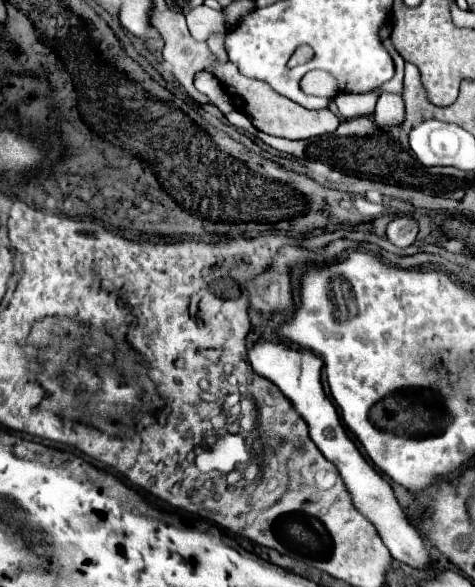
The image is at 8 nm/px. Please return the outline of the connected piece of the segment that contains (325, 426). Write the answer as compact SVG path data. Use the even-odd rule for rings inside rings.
M258 341L248 351L248 359L252 363L252 369L258 375L270 379L284 393L284 397L292 403L292 407L296 407L296 413L308 425L310 439L316 443L316 447L322 451L322 455L330 463L336 465L336 469L340 471L344 485L352 497L354 507L360 513L364 513L370 523L374 523L374 527L376 527L382 543L388 547L390 555L402 563L424 569L430 563L430 555L428 555L428 549L426 549L420 533L408 521L406 513L402 511L400 503L396 501L396 495L394 495L390 483L362 457L356 443L348 437L344 425L340 423L334 403L326 397L326 393L322 389L322 383L320 383L322 359L306 349L292 349L284 343L266 343L266 341Z

